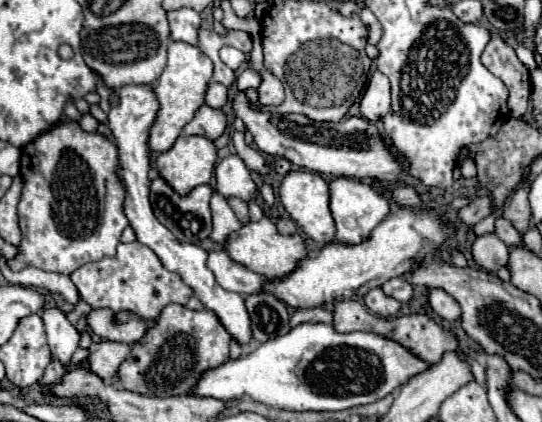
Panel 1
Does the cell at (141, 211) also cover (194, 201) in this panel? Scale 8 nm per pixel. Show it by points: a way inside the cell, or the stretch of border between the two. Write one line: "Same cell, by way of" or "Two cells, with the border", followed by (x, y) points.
Two cells, with the border (151, 181), (149, 200), (156, 219), (170, 229), (178, 241), (198, 244)

